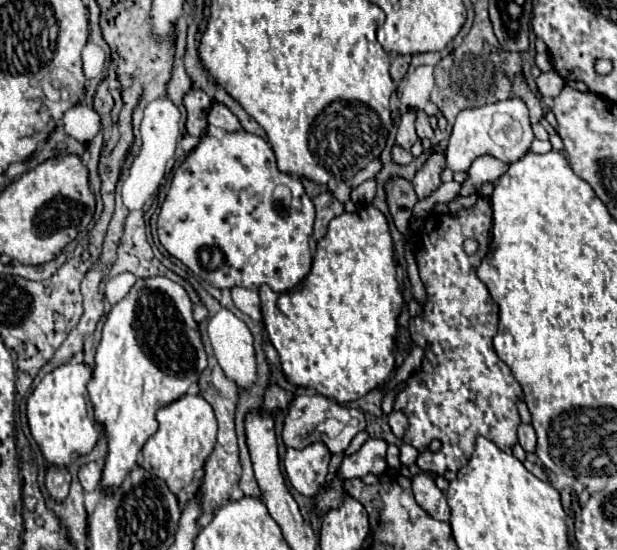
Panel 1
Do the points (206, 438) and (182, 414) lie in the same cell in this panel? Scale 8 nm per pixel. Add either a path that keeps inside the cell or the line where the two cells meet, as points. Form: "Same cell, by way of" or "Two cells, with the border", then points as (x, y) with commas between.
Same cell, by way of (191, 430)

